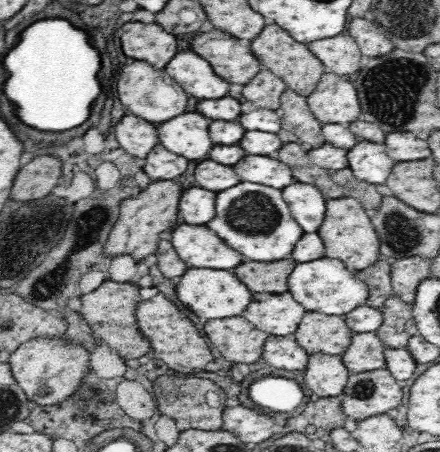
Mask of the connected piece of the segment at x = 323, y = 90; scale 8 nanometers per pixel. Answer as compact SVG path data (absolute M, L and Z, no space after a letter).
M325 72L318 81L307 103L319 122L342 124L354 122L360 114L358 93L355 86L342 75Z

